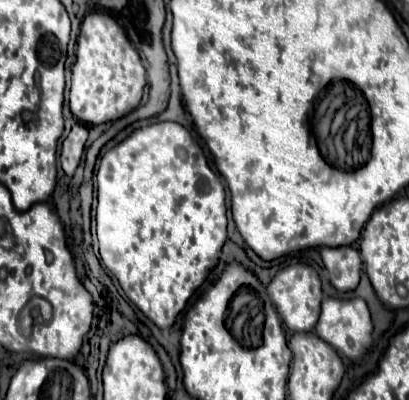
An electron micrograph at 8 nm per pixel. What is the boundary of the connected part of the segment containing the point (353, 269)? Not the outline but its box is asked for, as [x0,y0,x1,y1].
[321,246,361,292]

